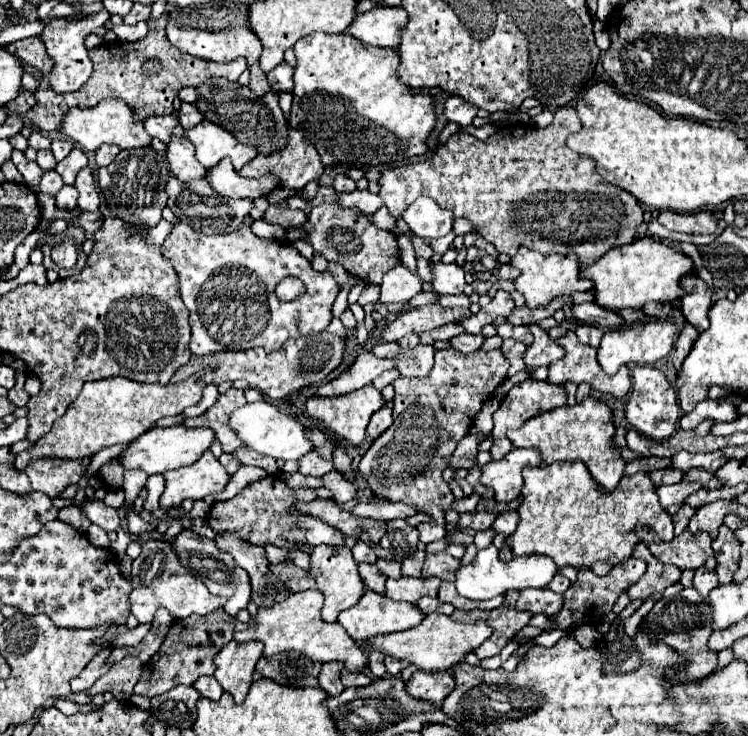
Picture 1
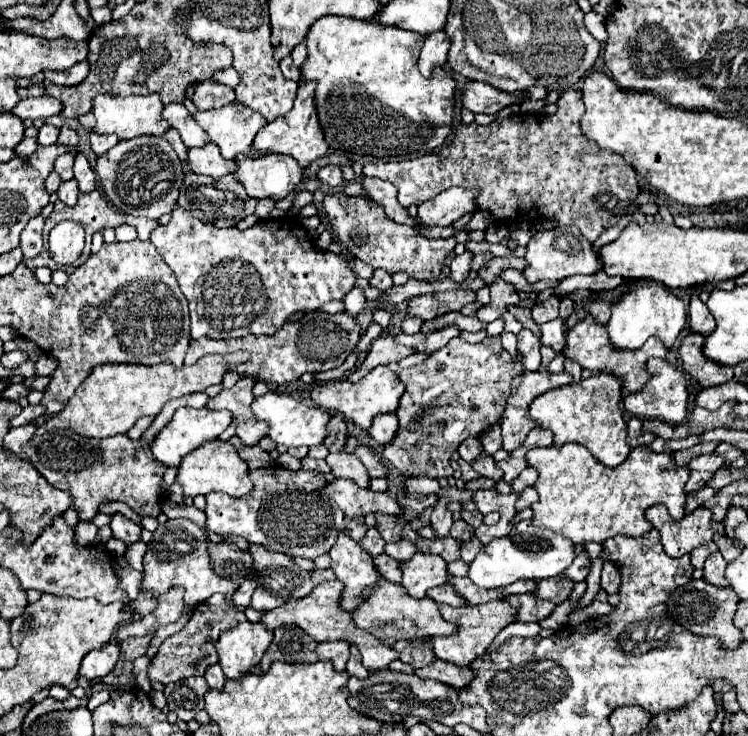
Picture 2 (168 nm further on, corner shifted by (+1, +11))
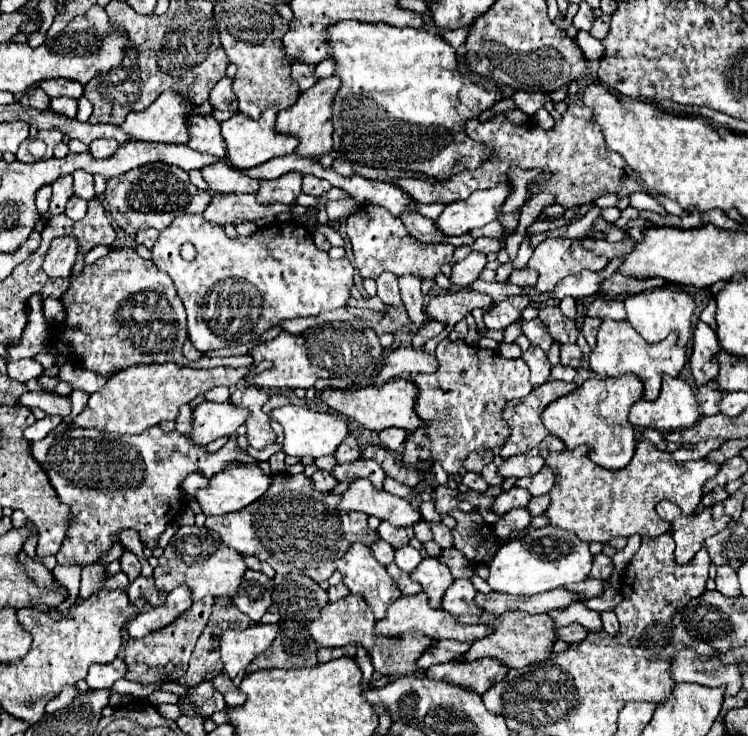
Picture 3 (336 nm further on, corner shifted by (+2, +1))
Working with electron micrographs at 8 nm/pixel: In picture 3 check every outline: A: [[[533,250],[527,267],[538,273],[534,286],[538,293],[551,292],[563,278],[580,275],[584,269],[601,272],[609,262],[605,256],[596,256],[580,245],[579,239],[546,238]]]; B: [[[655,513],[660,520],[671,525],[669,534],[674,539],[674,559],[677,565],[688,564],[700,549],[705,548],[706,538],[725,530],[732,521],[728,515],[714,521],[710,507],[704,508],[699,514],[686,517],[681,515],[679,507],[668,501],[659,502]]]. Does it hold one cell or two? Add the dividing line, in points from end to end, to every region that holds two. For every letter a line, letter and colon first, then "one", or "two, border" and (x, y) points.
A: one
B: one

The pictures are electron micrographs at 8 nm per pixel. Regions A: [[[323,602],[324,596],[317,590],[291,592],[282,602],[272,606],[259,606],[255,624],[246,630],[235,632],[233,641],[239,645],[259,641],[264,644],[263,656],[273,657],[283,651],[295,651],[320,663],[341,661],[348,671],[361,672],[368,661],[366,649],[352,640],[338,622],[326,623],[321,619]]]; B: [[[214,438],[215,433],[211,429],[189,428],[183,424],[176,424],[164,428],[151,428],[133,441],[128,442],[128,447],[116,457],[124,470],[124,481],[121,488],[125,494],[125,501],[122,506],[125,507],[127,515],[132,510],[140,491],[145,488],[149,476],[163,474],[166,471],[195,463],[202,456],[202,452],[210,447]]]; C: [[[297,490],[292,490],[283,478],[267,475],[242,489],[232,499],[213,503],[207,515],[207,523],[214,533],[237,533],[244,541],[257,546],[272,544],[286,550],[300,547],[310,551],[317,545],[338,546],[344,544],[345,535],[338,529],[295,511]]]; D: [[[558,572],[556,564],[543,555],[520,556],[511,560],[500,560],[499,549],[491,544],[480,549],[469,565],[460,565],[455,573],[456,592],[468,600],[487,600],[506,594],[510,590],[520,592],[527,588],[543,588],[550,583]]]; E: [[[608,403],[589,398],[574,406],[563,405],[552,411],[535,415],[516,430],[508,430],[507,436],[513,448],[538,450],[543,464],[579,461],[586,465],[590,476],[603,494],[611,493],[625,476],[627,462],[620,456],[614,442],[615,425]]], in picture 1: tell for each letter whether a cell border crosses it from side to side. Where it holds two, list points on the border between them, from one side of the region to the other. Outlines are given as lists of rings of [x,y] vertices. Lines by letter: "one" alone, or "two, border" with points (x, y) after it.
A: one
B: two, border (124, 471), (137, 468), (148, 476)
C: one
D: one
E: one

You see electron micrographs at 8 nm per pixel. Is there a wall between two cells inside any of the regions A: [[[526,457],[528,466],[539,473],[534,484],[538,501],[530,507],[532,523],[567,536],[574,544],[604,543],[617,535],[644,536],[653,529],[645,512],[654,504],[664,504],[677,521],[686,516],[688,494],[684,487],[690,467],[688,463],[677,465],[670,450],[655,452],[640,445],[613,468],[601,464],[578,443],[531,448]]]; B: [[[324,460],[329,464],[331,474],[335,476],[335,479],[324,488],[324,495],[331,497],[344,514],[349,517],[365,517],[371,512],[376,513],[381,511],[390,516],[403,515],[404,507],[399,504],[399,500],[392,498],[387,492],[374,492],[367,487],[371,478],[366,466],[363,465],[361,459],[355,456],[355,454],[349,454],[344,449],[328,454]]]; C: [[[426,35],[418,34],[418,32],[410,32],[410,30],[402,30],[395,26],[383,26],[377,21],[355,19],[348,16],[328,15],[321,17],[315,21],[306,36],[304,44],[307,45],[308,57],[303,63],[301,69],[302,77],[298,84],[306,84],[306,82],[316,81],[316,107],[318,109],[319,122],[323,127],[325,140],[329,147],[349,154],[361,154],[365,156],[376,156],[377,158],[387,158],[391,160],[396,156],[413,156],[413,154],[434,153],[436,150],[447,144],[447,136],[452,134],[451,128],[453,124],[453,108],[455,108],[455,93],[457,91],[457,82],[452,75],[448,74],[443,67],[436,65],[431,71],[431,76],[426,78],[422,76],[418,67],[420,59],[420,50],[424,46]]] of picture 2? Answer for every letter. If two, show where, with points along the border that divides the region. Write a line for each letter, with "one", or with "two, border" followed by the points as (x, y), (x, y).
A: one
B: two, border (335, 478), (349, 478), (361, 487), (367, 487)
C: one

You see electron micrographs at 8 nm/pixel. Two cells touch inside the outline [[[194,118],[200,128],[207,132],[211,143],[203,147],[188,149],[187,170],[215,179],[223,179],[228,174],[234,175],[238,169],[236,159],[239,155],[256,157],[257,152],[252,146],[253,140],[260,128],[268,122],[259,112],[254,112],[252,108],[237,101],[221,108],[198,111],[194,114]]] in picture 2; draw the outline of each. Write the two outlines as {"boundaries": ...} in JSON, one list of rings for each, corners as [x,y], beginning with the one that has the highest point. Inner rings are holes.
{"boundaries":[[[[232,102],[221,108],[198,111],[195,121],[207,132],[211,143],[216,144],[223,158],[236,160],[239,155],[256,157],[253,140],[260,128],[268,122],[252,108]]],[[[210,143],[199,148],[188,149],[187,170],[195,174],[223,179],[228,174],[234,175],[238,165],[236,160],[223,158],[219,147]]]]}

